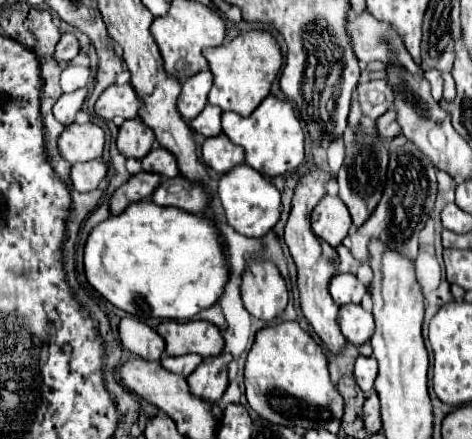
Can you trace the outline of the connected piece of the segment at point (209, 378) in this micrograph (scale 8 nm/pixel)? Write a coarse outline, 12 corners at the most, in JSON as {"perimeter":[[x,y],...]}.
{"perimeter":[[229,353],[187,377],[191,395],[215,403],[227,389]]}

